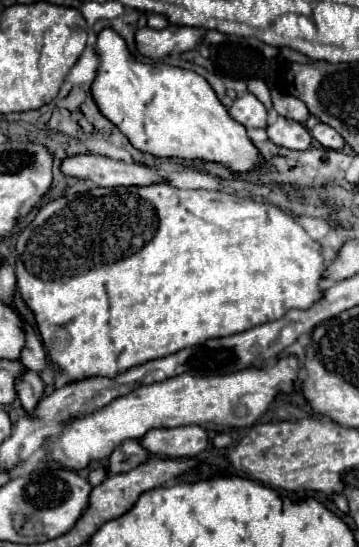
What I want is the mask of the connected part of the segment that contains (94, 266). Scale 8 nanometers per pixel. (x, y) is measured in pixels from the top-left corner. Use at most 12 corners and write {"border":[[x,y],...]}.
{"border":[[94,188],[16,242],[48,358],[80,378],[320,298],[272,204]]}

